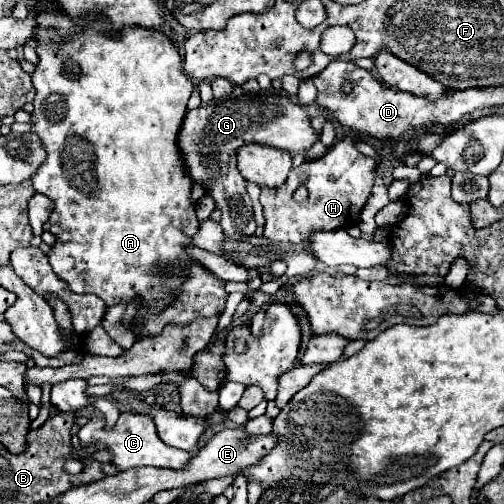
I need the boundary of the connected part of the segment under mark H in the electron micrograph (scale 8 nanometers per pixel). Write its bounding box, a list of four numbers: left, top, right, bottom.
[259,137,378,243]

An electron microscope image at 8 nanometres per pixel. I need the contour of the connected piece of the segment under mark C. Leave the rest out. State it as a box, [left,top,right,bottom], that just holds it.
[77,411,191,471]

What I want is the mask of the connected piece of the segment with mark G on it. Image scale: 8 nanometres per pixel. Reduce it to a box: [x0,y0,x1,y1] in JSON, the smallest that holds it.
[179,93,321,239]

